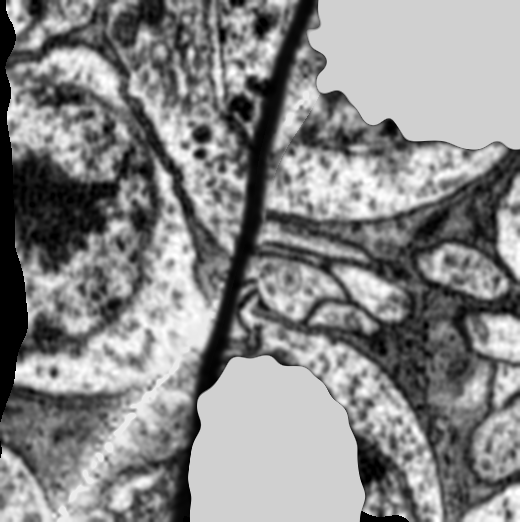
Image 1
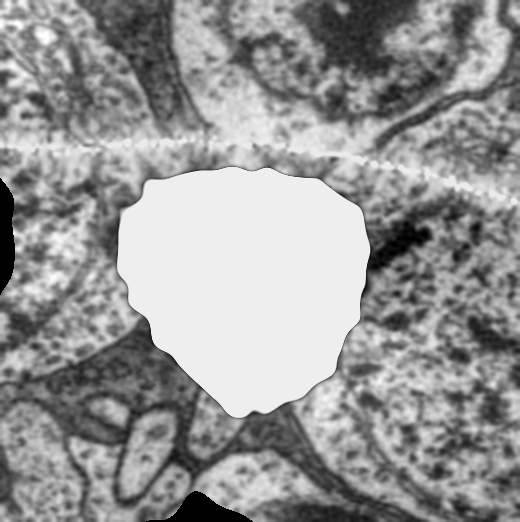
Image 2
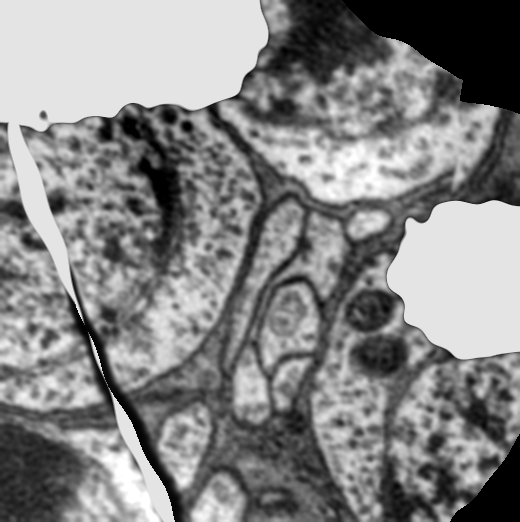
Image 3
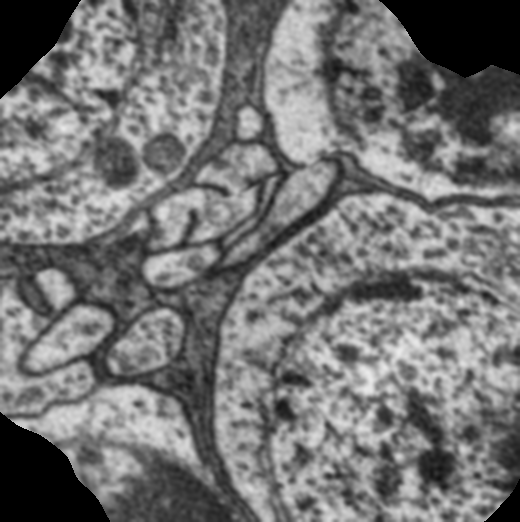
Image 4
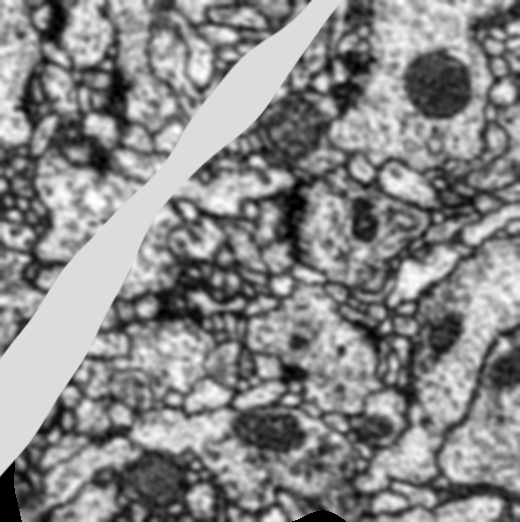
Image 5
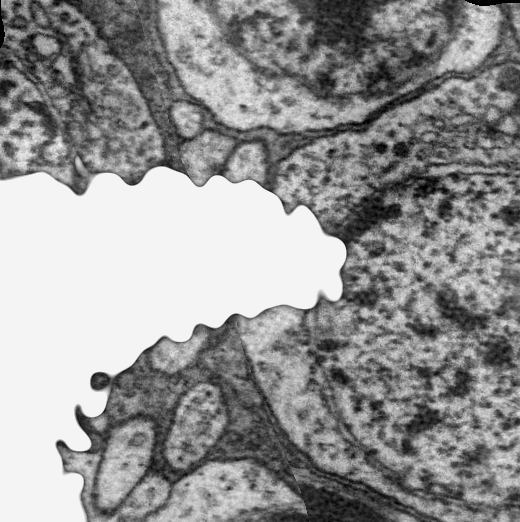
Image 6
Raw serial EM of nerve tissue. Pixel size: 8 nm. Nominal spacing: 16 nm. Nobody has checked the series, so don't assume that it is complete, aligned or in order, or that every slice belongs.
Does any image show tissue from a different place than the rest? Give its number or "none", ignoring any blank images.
5

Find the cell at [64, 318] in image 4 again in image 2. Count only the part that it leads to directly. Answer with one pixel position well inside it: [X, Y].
[149, 444]

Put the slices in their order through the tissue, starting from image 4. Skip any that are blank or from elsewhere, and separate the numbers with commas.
4, 2, 6, 3, 1

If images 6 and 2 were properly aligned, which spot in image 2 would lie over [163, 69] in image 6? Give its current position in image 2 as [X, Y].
[174, 92]

